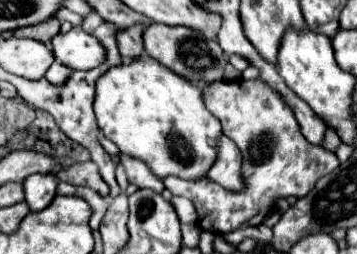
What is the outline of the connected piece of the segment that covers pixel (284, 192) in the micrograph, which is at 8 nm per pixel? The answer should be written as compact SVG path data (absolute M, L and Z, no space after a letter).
M262 78L212 82L204 88L204 102L206 108L222 122L224 134L234 140L242 152L242 172L246 176L248 190L242 194L226 192L210 178L202 178L198 182L188 182L174 176L164 178L164 186L174 196L184 196L194 204L198 212L198 226L202 230L226 234L230 230L250 226L254 218L256 224L262 224L280 198L302 198L310 194L322 176L340 166L334 152L314 146L302 136L292 108L288 108L282 96Z

